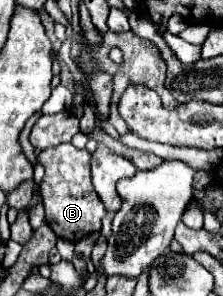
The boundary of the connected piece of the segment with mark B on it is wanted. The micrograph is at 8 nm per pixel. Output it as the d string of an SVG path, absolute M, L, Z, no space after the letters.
M60 144L56 148L42 150L38 154L38 160L42 162L46 170L40 188L42 188L42 198L44 198L46 222L54 230L54 234L62 240L78 242L86 238L88 234L100 230L106 210L96 192L92 190L92 182L90 182L92 154L72 144Z

